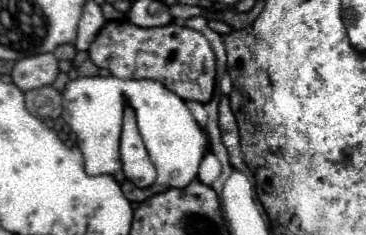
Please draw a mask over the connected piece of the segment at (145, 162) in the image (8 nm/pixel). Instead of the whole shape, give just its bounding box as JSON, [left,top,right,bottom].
[120,97,156,188]

